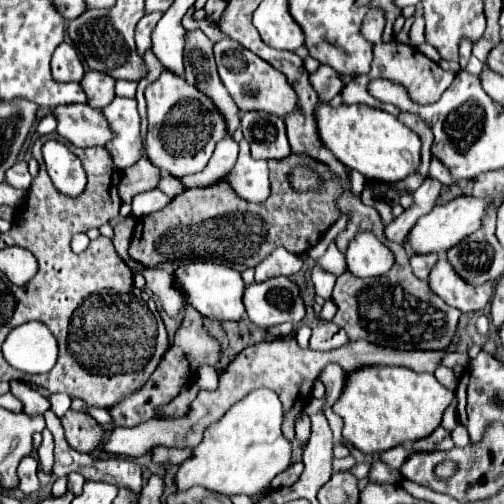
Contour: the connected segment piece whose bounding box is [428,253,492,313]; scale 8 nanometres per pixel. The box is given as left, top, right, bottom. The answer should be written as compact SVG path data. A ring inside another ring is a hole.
M444 253L438 255L438 263L434 265L434 269L428 277L428 285L430 285L432 293L440 295L442 301L460 309L462 313L482 311L492 297L492 283L486 283L480 287L472 287L472 285L464 283L456 275L456 271L450 267Z

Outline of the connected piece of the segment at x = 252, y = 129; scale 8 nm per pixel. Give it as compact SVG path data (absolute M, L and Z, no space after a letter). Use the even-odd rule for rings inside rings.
M248 111L242 113L242 133L250 143L254 159L284 159L290 155L284 121L274 113Z

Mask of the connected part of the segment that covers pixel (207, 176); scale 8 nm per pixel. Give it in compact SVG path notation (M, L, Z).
M226 137L224 141L220 141L216 145L216 151L210 159L210 163L206 165L204 171L196 173L196 175L188 175L182 179L182 183L186 187L206 187L216 183L220 177L228 175L232 171L232 165L236 163L238 157L238 143L232 141L230 137Z

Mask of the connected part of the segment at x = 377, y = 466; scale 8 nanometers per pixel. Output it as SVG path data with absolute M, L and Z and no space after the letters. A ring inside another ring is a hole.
M378 460L372 464L368 478L374 483L396 484L400 481L401 474L398 470L393 469L382 461Z

